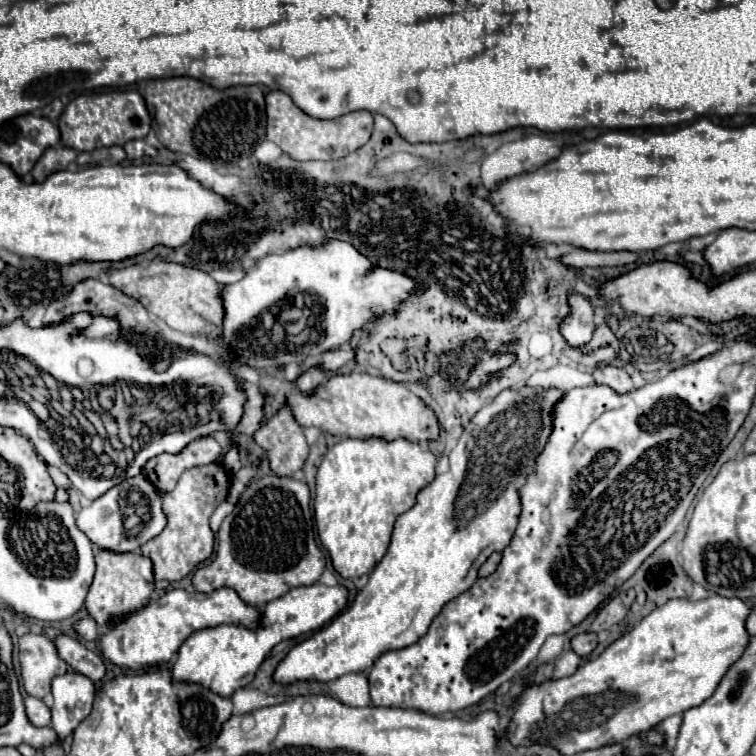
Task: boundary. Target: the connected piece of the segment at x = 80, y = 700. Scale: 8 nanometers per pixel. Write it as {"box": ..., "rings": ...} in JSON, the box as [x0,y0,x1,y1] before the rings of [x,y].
{"box":[51,671,95,739],"rings":[[[67,671],[65,675],[53,679],[51,689],[55,697],[51,707],[51,727],[57,731],[59,739],[65,739],[91,713],[95,685],[89,677],[77,671]]]}

